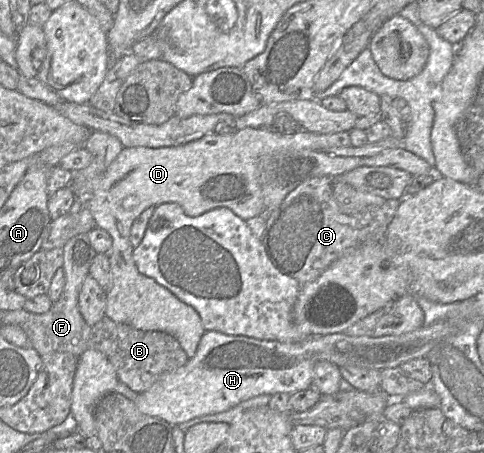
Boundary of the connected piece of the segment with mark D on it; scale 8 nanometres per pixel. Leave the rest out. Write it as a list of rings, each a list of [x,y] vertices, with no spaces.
[[[246,127],[233,132],[213,132],[179,146],[160,148],[124,147],[95,183],[89,208],[97,228],[107,231],[112,245],[107,254],[111,286],[106,292],[105,317],[140,330],[160,331],[173,336],[188,358],[197,351],[205,333],[201,318],[191,306],[180,301],[154,279],[141,274],[133,260],[130,241],[133,222],[149,207],[177,203],[191,217],[215,208],[228,208],[244,221],[265,216],[258,163],[260,158],[280,150],[325,151],[351,146],[349,132],[317,134],[307,130],[282,134],[266,128]]]

